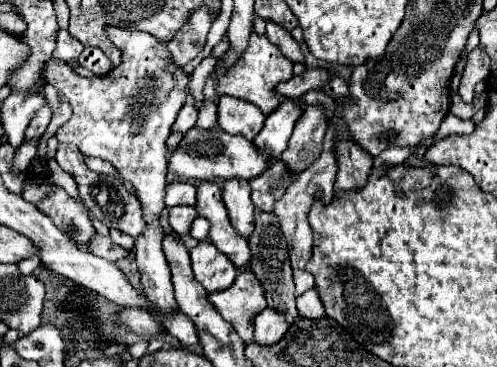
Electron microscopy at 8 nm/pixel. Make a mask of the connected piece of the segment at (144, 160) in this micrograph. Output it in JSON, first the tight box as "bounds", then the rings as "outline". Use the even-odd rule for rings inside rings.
{"bounds":[43,26,191,318],"outline":[[[105,26],[105,34],[121,50],[121,64],[111,70],[113,76],[111,76],[111,72],[107,72],[103,76],[93,76],[93,78],[75,76],[75,72],[61,72],[61,62],[57,58],[49,58],[43,64],[43,78],[45,78],[45,82],[53,84],[67,98],[67,102],[73,108],[73,116],[69,118],[69,122],[65,122],[57,130],[57,134],[55,134],[57,140],[65,142],[65,144],[75,144],[83,156],[95,156],[95,158],[111,162],[119,170],[119,174],[133,184],[137,198],[143,206],[145,222],[147,222],[147,230],[135,242],[135,256],[137,256],[137,266],[141,272],[143,294],[159,310],[159,314],[153,314],[153,318],[163,318],[163,314],[167,314],[167,310],[175,310],[175,306],[177,306],[175,296],[173,296],[169,264],[161,250],[163,228],[157,220],[157,216],[165,208],[165,202],[163,202],[163,194],[167,188],[167,180],[165,180],[167,144],[165,144],[165,140],[171,134],[171,126],[173,126],[181,106],[189,98],[187,84],[189,84],[191,76],[185,74],[185,70],[181,66],[175,66],[171,62],[171,54],[167,54],[167,48],[163,48],[165,44],[157,42],[157,38],[147,32],[127,30],[127,28],[119,28],[119,26]]]}

